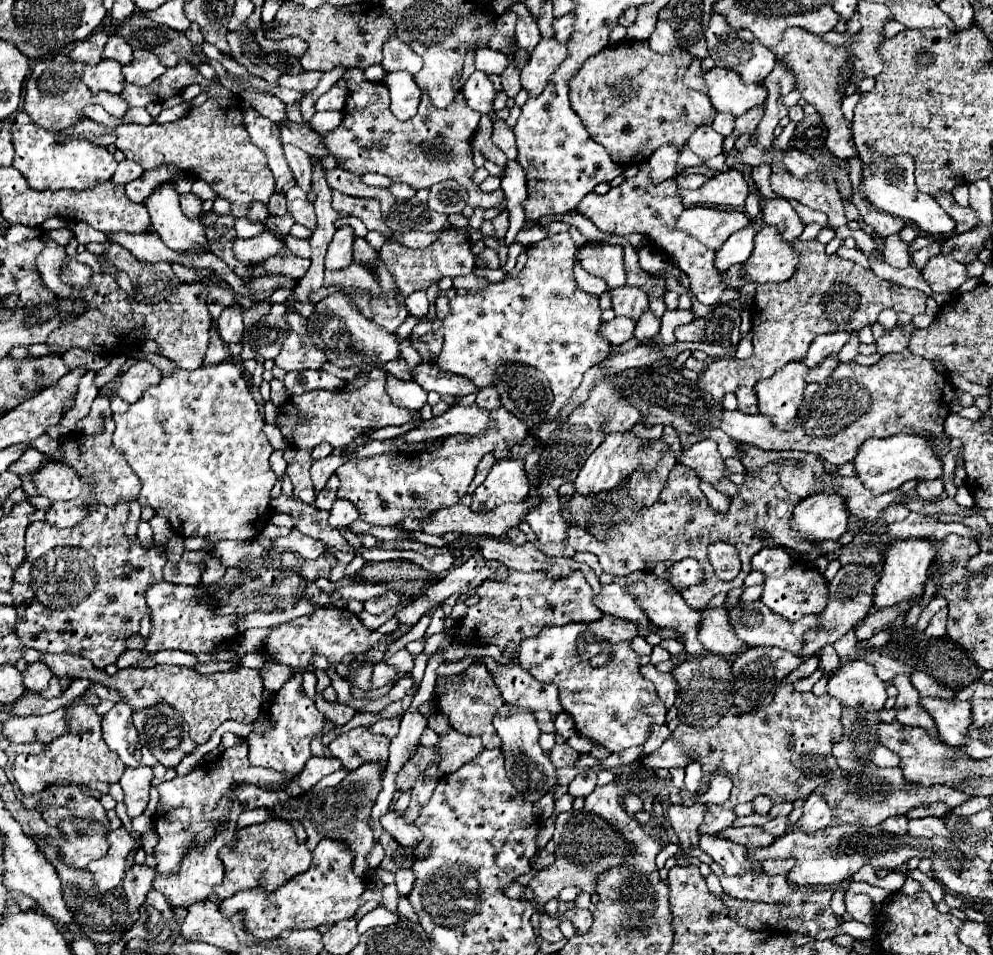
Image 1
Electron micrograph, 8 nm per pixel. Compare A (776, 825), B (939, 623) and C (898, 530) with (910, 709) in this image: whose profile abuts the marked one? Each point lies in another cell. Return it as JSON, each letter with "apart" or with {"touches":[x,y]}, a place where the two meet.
{"A":"apart","B":"apart","C":"apart"}

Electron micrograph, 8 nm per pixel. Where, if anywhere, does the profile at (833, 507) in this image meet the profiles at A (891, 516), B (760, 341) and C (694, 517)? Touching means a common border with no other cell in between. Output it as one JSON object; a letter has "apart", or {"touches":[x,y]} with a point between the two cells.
{"A":"apart","B":"apart","C":{"touches":[798,535]}}

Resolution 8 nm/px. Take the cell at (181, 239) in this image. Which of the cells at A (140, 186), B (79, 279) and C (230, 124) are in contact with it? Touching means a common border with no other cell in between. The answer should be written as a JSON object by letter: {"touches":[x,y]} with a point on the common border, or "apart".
{"A":{"touches":[155,188]},"B":"apart","C":{"touches":[205,234]}}

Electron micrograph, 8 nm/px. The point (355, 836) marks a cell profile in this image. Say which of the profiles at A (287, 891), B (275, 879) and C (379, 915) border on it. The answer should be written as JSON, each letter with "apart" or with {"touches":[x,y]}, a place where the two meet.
{"A":{"touches":[353,865]},"B":{"touches":[281,819]},"C":"apart"}

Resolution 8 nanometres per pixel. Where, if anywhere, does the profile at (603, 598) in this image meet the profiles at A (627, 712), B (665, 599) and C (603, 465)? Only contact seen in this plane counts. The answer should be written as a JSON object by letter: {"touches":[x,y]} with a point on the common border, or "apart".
{"A":{"touches":[624,620]},"B":{"touches":[637,604]},"C":"apart"}

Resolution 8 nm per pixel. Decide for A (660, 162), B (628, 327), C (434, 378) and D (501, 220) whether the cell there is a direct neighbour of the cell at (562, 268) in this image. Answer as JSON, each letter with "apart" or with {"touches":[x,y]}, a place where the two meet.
{"A":"apart","B":{"touches":[603,336]},"C":{"touches":[458,375]},"D":"apart"}

